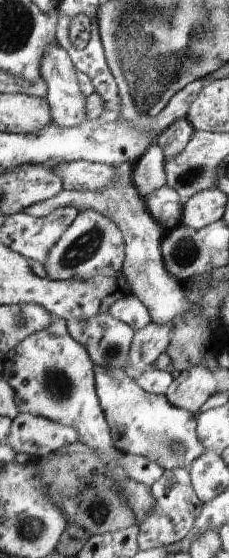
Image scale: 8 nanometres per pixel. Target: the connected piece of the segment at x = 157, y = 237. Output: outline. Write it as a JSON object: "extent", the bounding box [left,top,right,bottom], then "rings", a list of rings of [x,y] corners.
{"extent":[23,163,201,324],"rings":[[[120,163],[117,168],[116,178],[106,187],[97,191],[79,192],[77,190],[63,190],[53,199],[45,200],[23,212],[35,217],[48,216],[60,207],[77,206],[79,209],[93,208],[109,216],[120,228],[126,241],[126,260],[123,271],[126,273],[132,291],[151,312],[152,319],[157,324],[173,321],[177,316],[191,311],[200,315],[201,307],[193,303],[186,294],[184,283],[168,270],[162,252],[162,242],[166,234],[163,225],[150,213],[145,198],[134,186],[135,163]]]}

